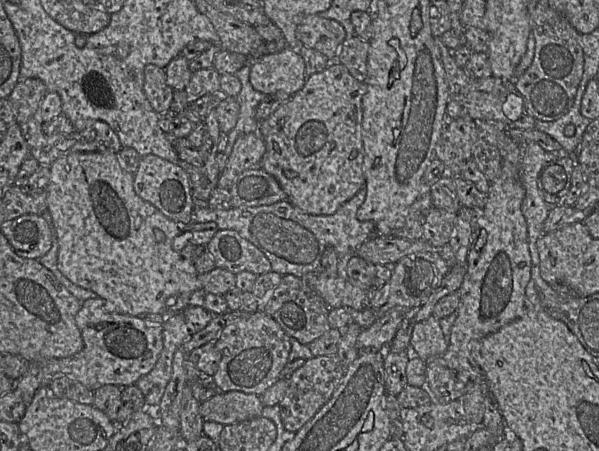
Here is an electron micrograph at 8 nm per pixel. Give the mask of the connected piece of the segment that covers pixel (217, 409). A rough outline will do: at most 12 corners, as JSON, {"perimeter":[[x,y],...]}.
{"perimeter":[[217,391],[204,420],[229,425],[260,416],[261,396]]}

